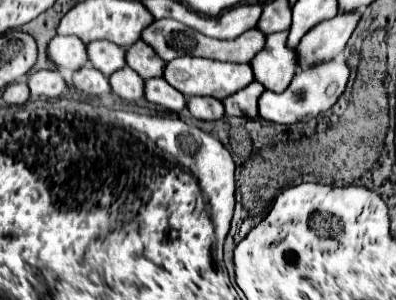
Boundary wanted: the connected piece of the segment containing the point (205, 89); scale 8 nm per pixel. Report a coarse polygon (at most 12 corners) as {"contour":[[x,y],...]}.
{"contour":[[169,61],[163,77],[187,97],[217,99],[255,81],[247,63]]}

